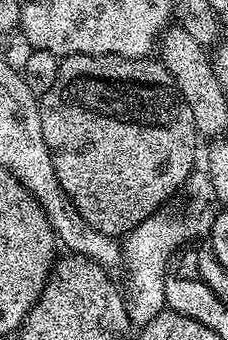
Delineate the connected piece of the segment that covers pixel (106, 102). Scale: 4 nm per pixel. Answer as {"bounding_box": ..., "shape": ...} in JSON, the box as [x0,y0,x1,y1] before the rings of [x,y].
{"bounding_box":[38,54,200,236],"shape":[[[69,54],[61,59],[56,72],[56,80],[52,88],[48,88],[46,94],[41,95],[38,103],[40,114],[40,128],[43,129],[44,144],[51,154],[52,167],[58,177],[64,192],[72,200],[80,212],[80,216],[94,229],[104,234],[113,236],[126,236],[130,231],[136,229],[148,217],[152,217],[163,209],[166,198],[170,198],[178,189],[187,185],[188,179],[196,170],[194,157],[198,154],[198,142],[200,135],[196,124],[192,120],[192,108],[182,99],[182,92],[172,80],[161,61],[150,62],[149,57],[126,58],[123,54]]]}

